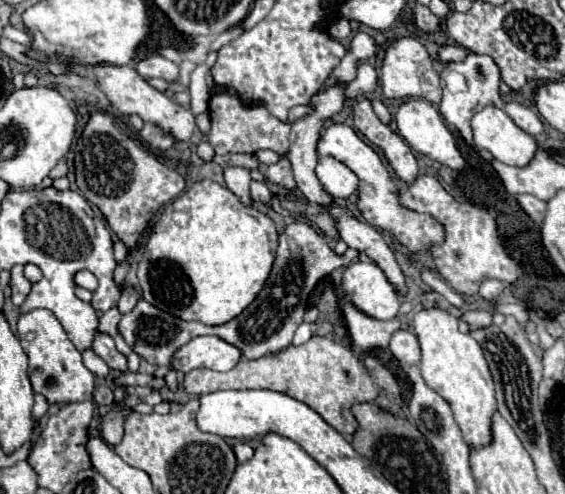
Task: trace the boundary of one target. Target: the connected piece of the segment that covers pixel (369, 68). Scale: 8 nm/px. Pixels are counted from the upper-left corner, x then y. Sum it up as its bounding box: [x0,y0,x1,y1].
[346,64,378,98]

